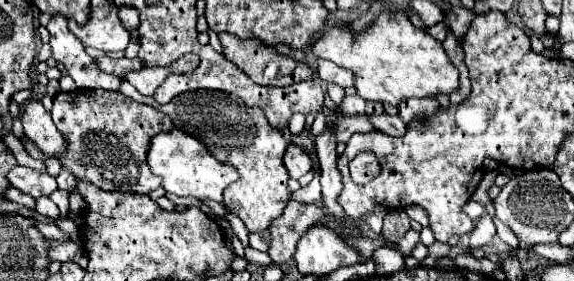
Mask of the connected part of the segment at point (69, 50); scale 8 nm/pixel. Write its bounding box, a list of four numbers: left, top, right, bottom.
[47,16,123,92]

